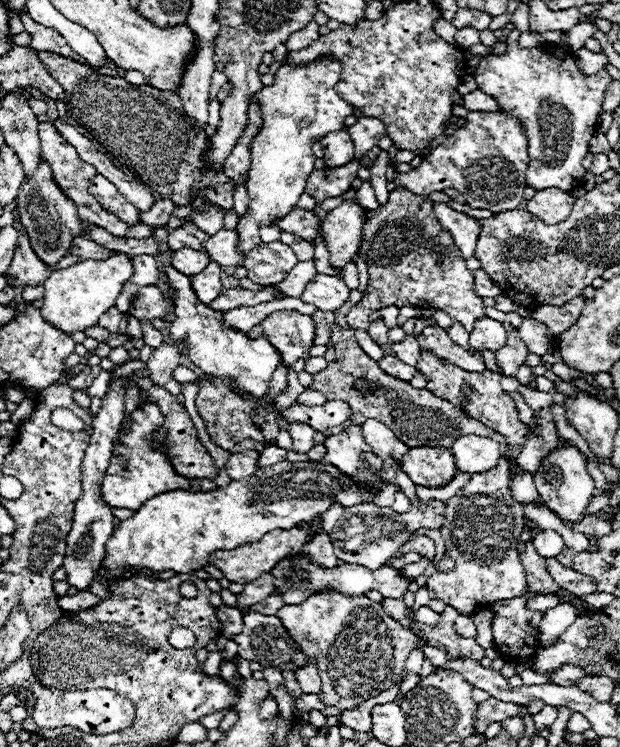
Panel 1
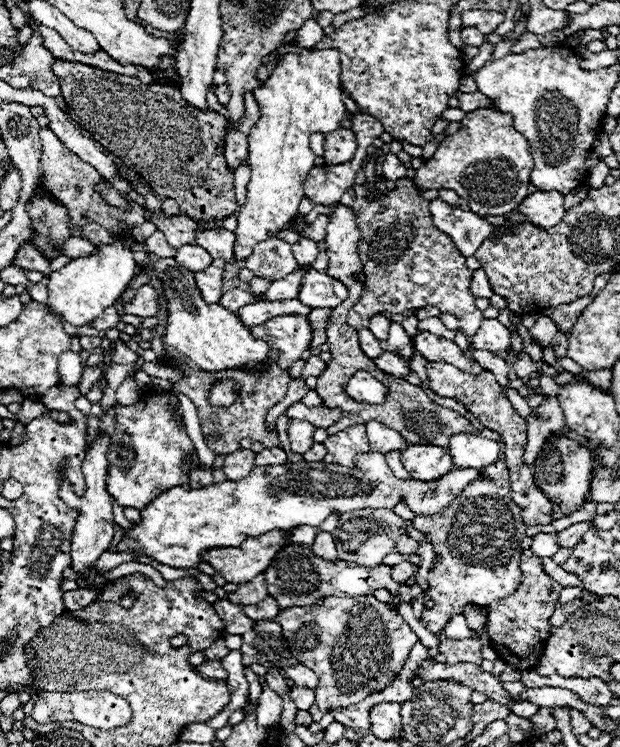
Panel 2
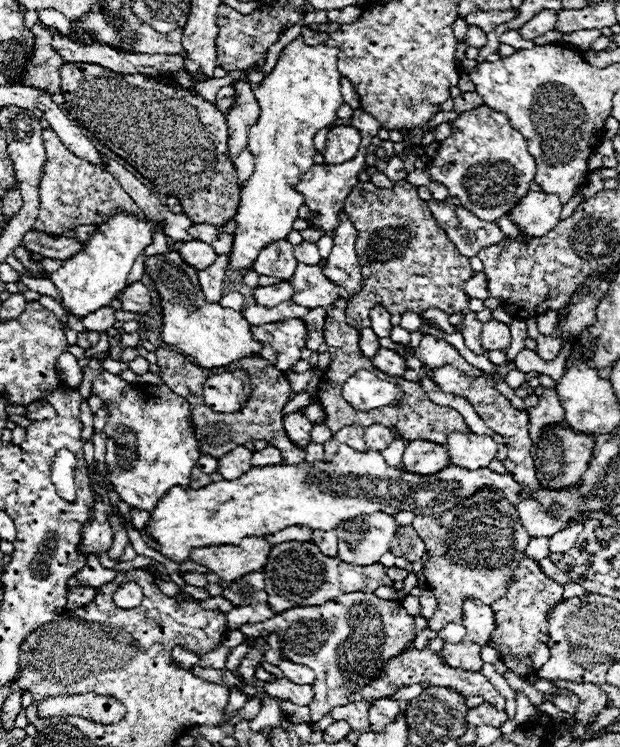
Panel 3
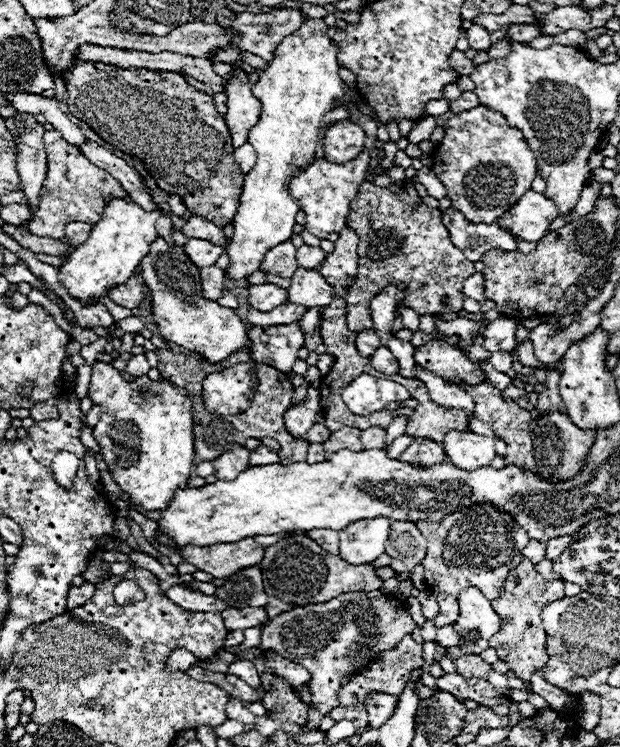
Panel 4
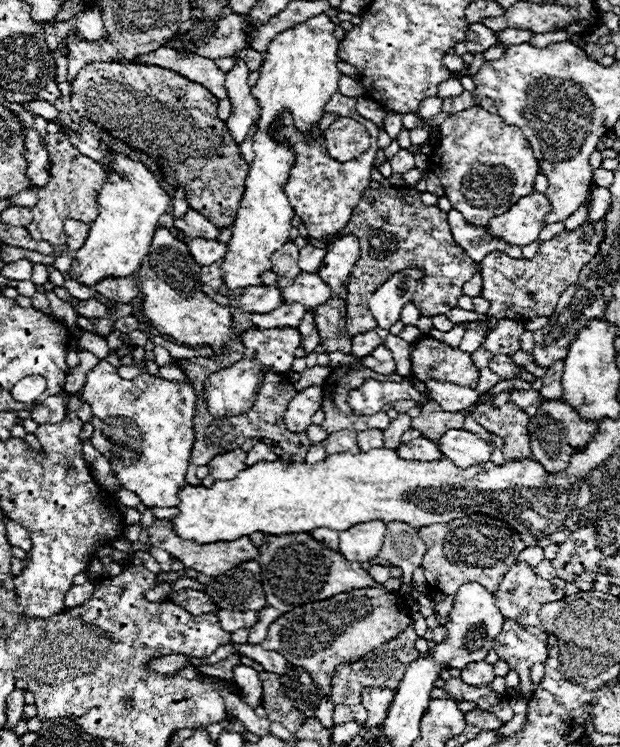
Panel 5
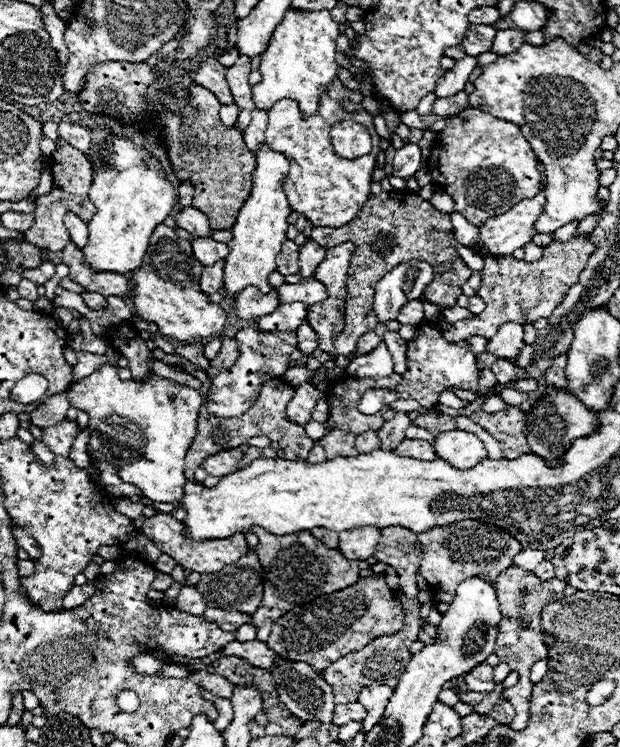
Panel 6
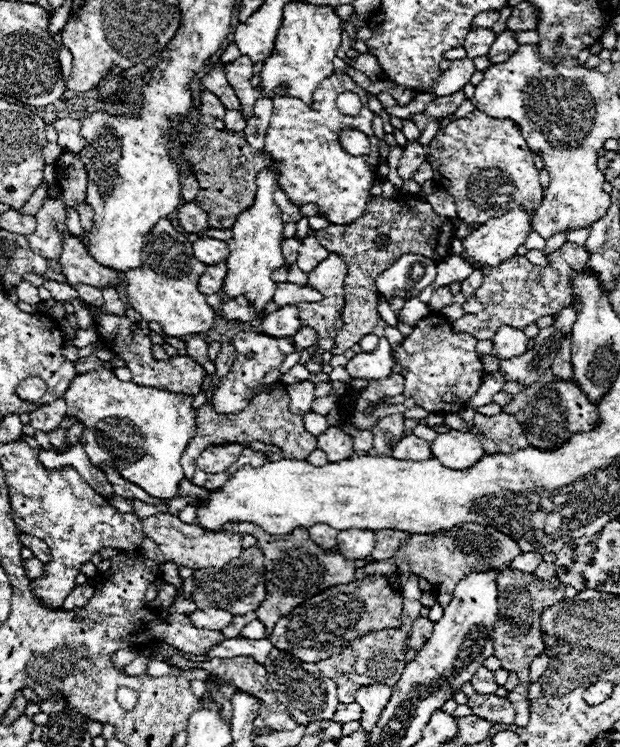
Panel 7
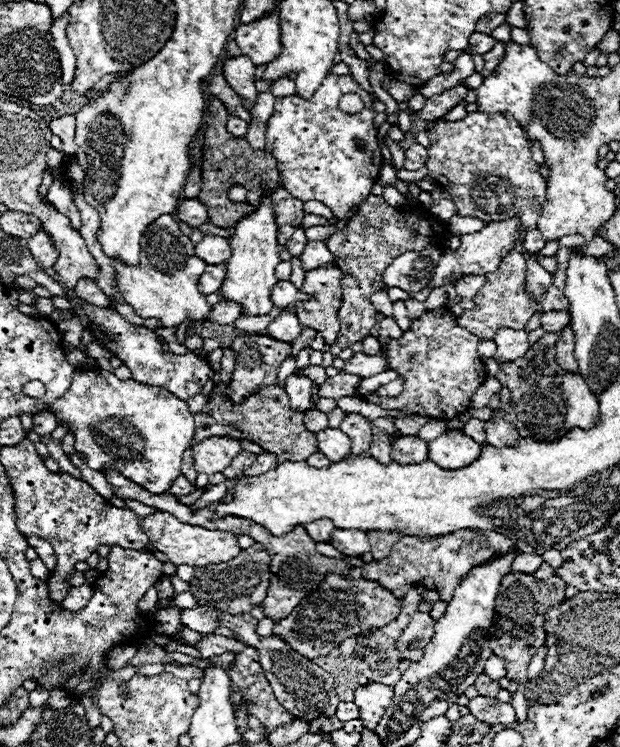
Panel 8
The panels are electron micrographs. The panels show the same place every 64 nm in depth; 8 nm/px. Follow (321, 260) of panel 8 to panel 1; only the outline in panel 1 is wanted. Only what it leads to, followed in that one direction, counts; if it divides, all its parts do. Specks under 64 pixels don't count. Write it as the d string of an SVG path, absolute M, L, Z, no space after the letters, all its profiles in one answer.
M296 240L294 244L290 244L290 248L294 250L298 260L312 260L314 258L314 244L306 242L306 240Z

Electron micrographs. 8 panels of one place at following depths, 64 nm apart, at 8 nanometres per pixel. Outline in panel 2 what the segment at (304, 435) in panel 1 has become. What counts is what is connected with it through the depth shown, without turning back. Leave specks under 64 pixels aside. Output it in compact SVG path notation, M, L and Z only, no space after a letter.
M290 420L288 422L288 438L290 438L290 448L292 452L304 454L312 444L312 434L314 434L314 424L306 422L306 420Z

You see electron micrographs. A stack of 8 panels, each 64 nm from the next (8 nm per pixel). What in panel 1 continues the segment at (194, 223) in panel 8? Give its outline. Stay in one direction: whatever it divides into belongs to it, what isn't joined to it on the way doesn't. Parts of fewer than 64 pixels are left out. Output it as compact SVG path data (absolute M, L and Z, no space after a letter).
M224 228L208 236L208 240L204 242L206 254L222 266L238 266L244 260L244 256L236 252L236 246L238 246L236 230L224 230Z

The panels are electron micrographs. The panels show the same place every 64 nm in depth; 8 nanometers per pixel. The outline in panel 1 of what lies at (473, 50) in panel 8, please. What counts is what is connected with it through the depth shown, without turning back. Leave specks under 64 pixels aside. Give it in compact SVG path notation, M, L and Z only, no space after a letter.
M462 28L462 30L458 30L456 42L458 42L460 48L470 48L470 46L474 46L474 44L480 44L478 30L476 30L476 28Z

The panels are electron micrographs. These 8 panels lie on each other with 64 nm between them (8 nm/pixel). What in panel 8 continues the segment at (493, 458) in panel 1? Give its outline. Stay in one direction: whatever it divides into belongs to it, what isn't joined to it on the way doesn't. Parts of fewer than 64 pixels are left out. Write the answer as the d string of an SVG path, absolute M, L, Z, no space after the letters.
M450 430L428 442L428 460L440 468L458 470L480 456L480 444L460 430Z

